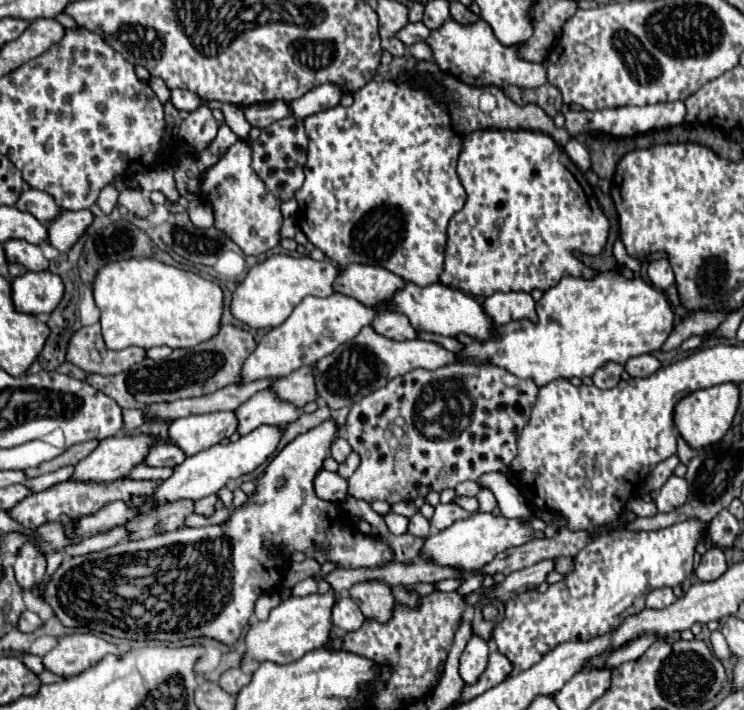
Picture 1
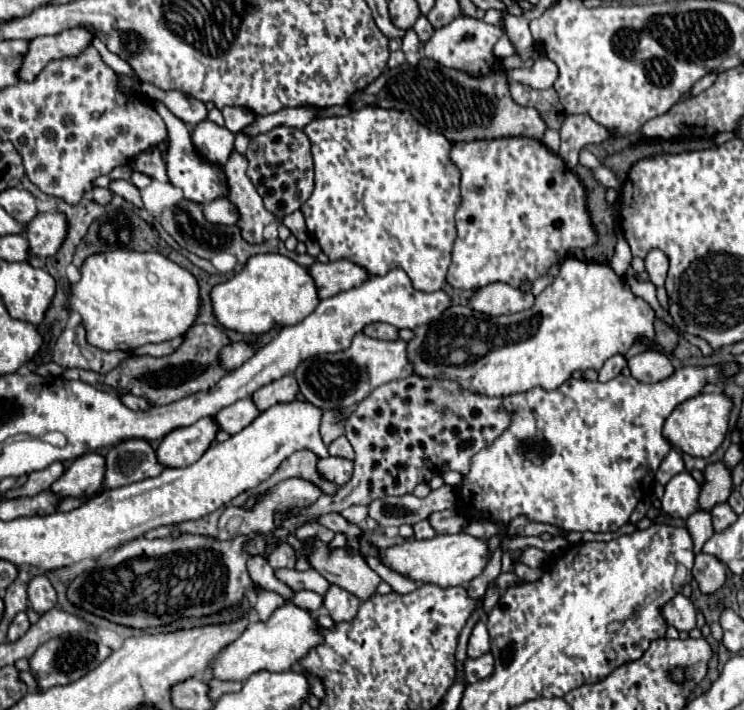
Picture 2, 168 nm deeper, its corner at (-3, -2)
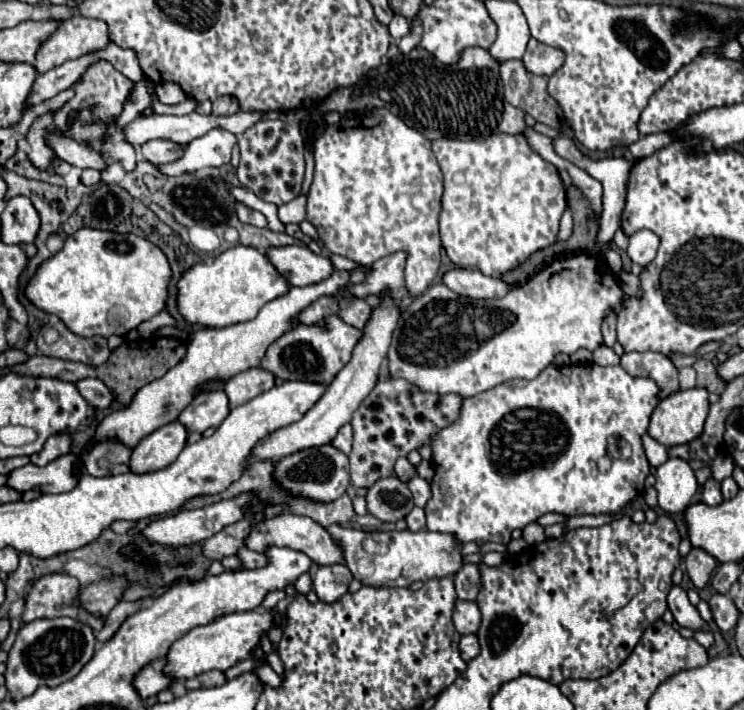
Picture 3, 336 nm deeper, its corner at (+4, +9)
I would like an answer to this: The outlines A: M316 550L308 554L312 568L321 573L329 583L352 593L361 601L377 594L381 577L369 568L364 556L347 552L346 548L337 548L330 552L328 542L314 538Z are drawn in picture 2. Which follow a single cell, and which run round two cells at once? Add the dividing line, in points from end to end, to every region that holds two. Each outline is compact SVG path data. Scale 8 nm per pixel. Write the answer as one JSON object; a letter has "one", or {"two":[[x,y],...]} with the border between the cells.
{"A":"one"}

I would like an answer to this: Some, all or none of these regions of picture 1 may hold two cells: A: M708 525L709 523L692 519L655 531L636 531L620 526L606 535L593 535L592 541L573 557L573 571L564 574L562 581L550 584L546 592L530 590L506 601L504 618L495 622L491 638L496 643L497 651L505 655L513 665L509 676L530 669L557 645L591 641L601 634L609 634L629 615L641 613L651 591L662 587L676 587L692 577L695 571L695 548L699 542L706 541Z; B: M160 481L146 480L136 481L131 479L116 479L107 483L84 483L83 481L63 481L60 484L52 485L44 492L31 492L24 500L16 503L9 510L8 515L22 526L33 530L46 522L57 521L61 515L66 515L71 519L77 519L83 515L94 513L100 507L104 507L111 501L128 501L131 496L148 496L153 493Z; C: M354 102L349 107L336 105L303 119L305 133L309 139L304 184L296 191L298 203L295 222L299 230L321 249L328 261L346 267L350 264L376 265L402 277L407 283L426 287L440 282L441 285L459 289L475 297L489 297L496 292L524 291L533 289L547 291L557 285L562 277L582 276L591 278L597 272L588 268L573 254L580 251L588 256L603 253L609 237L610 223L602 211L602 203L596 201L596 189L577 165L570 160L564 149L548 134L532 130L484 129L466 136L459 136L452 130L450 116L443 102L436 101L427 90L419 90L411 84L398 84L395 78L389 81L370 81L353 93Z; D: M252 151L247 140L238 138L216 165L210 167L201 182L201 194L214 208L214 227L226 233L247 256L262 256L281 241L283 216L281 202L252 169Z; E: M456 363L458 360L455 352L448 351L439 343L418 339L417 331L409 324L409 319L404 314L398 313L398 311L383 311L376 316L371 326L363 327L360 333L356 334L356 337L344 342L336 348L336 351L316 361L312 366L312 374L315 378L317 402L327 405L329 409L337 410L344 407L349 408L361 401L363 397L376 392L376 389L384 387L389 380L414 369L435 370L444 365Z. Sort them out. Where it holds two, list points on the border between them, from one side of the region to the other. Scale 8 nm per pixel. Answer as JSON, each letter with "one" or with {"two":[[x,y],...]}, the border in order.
{"A":"one","B":"one","C":{"two":[[462,137],[456,173],[466,197],[446,227],[444,263],[438,277],[439,281]]},"D":"one","E":{"two":[[370,326],[379,334],[395,340],[417,338]]}}

